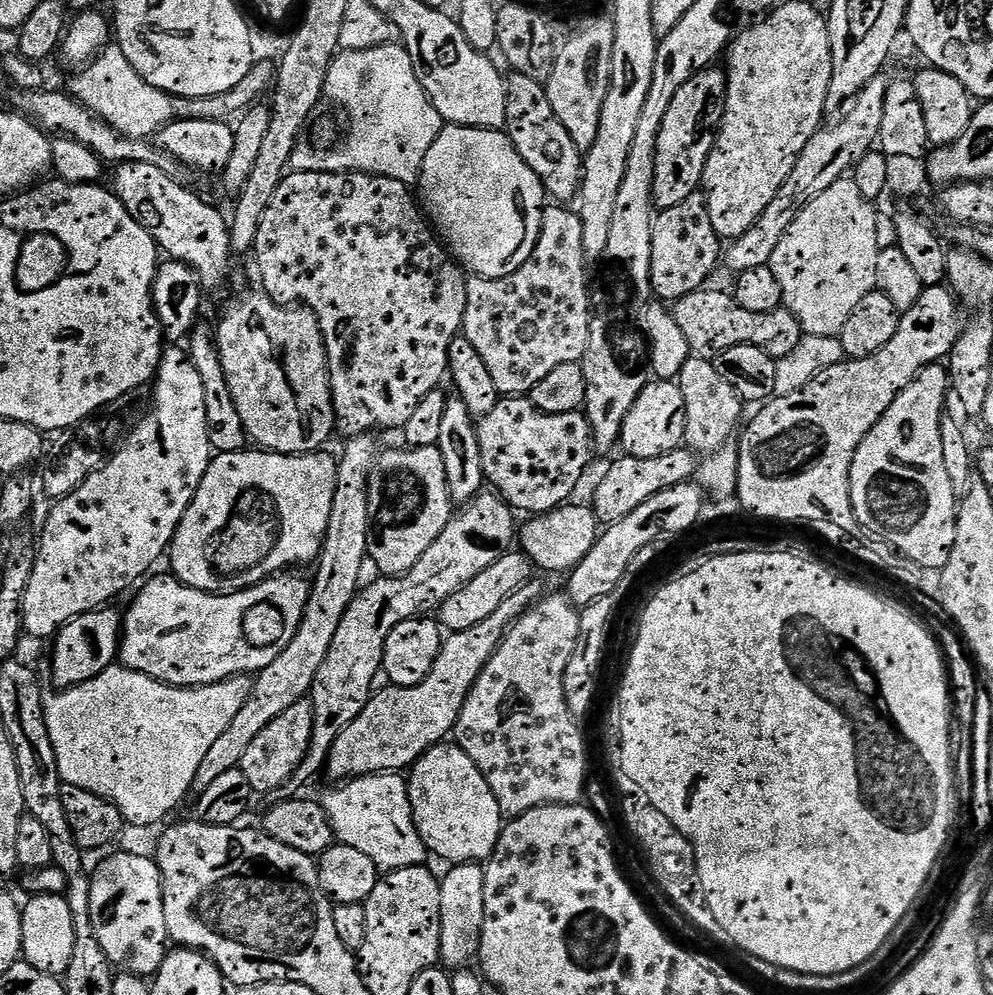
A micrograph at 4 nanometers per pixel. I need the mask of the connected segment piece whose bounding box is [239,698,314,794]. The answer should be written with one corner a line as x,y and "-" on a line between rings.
305,698
294,702
290,710
283,714
278,714
254,742
246,750
246,755
242,758
239,768
246,774
246,779
250,782
253,793
270,794
278,790
288,779
302,766
302,758
306,758
306,750
310,746
310,738
314,734
314,710
311,699

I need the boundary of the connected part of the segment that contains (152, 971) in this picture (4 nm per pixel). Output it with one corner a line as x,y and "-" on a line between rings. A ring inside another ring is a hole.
116,852
97,866
96,873
93,871
90,879
90,918
94,922
98,943
102,945
102,950
106,950
106,958
117,969
132,972
135,976
155,977
170,951
164,913
164,883
155,859
151,855
139,856
136,852

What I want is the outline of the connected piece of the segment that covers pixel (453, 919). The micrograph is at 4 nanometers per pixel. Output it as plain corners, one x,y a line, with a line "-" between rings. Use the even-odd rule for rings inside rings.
480,862
452,864
440,880
442,918
440,919
440,958
448,970
464,970
477,959
482,922
486,918
486,874

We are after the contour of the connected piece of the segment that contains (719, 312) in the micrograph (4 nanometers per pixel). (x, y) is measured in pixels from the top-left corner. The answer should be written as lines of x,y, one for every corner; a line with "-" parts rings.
712,286
675,301
674,315
693,353
705,358
715,358
722,354
722,350
743,344
765,348
769,354
779,358
790,354
805,336
798,318
787,306
769,312
746,310
746,306
742,306
731,291
715,292

